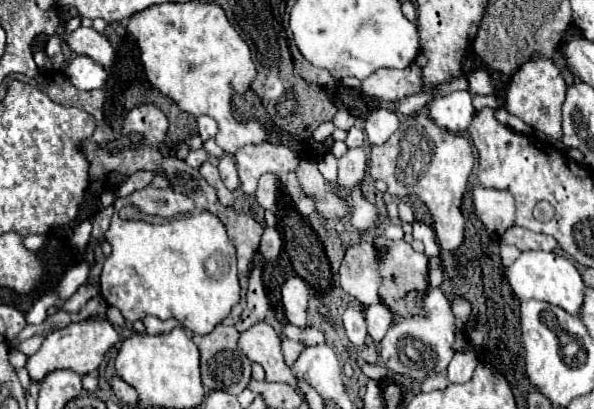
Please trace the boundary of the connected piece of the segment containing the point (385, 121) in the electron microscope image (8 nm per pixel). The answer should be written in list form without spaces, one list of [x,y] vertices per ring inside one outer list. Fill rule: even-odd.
[[[376,107],[364,121],[366,137],[370,145],[380,145],[392,137],[398,129],[398,115],[390,107]]]

